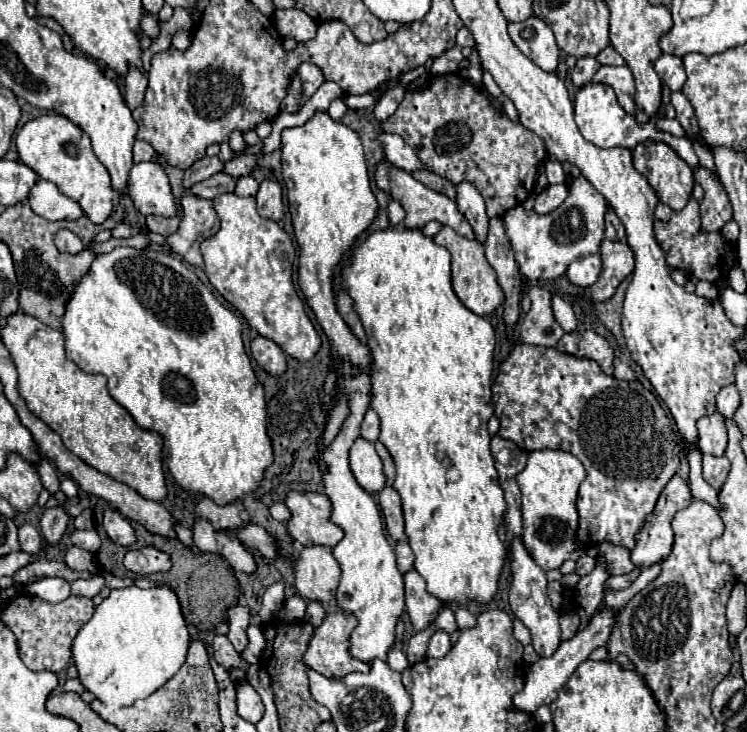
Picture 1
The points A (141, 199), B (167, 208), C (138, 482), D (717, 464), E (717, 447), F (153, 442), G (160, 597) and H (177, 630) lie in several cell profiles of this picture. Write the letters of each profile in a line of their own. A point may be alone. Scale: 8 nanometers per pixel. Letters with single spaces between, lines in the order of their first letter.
A B
C F
D
E
G H

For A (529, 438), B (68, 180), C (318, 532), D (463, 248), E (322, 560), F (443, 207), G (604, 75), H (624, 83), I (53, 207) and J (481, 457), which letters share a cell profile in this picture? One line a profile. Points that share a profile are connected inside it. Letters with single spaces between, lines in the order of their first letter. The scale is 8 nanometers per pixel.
A
B
C
D
E
F
G H
I
J

